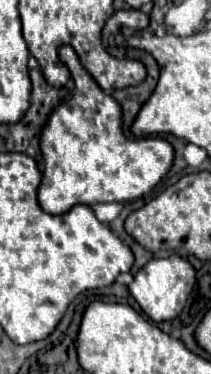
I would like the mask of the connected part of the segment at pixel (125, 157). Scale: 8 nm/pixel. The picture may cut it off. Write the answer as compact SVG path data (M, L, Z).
M63 46L59 56L71 72L75 92L49 116L41 134L41 152L45 160L45 172L39 186L41 208L47 214L59 216L77 204L127 202L151 192L173 166L173 146L163 138L125 138L121 130L123 110L117 100L97 86L71 46Z

